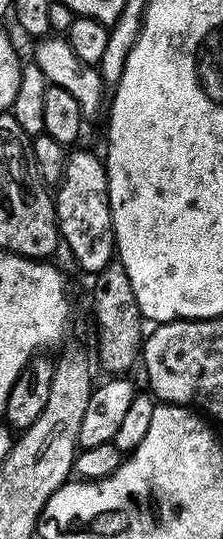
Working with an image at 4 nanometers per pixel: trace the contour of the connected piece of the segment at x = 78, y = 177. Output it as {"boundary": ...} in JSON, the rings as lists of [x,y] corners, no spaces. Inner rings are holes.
{"boundary":[[[93,151],[68,152],[63,170],[60,172],[61,184],[55,187],[55,206],[57,209],[57,230],[60,238],[69,246],[74,259],[88,273],[96,273],[107,264],[114,262],[117,238],[113,232],[113,210],[109,200],[109,182],[105,160]]]}

